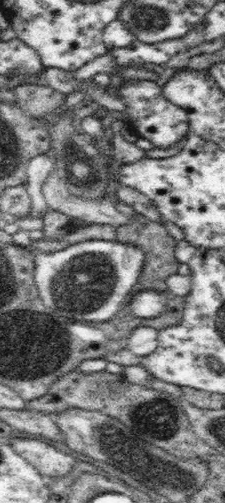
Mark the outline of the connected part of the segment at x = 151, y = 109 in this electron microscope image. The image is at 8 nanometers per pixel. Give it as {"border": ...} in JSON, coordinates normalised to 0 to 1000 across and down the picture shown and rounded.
{"border":[[[662,159],[573,161],[538,169],[524,187],[564,213],[556,223],[573,231],[573,249],[622,274],[671,280],[689,292],[724,298],[804,286],[796,278],[822,278],[844,250],[836,225],[729,195],[720,171]]]}

